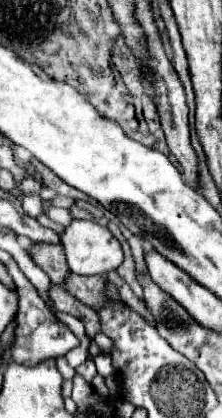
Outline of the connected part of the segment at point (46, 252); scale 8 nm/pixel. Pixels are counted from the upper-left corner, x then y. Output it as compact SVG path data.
M44 244L44 246L32 246L28 252L30 252L32 260L50 276L54 286L66 286L66 280L70 276L70 268L66 262L64 246Z

